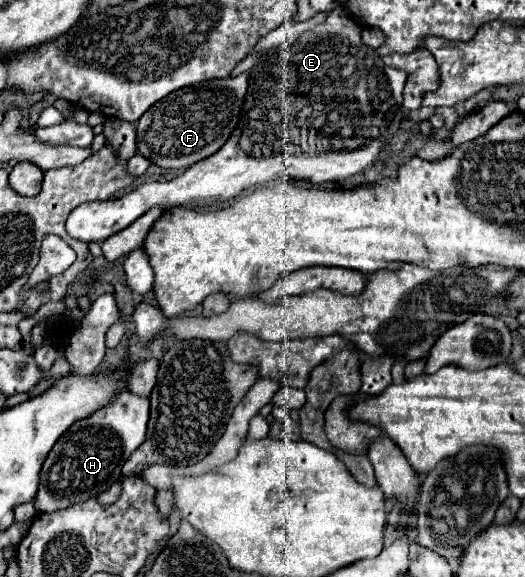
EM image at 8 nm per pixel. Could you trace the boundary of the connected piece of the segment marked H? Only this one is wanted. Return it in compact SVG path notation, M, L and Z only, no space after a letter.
M124 390L102 410L74 422L58 438L42 466L40 488L32 500L34 508L38 512L56 512L86 502L88 498L96 498L98 494L108 490L118 480L122 464L146 440L149 412L148 398Z

